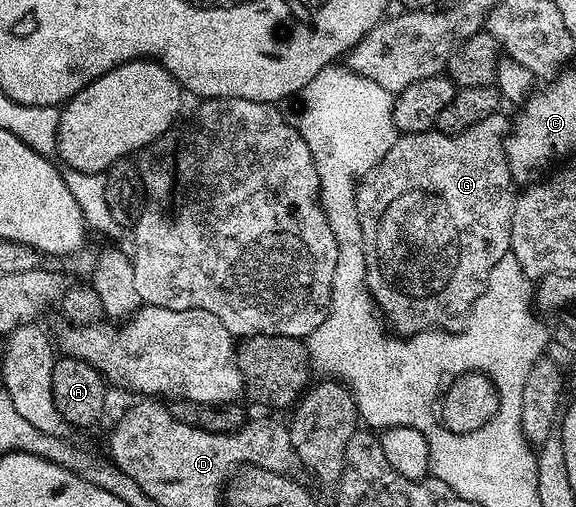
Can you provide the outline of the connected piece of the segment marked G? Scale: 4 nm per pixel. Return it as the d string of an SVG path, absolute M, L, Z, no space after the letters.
M499 112L472 124L459 134L443 134L441 130L425 130L419 134L404 134L395 137L392 148L380 160L380 164L369 175L368 180L362 180L356 186L356 212L360 216L360 228L364 232L364 256L366 257L366 287L374 305L378 307L385 325L395 335L409 336L425 330L444 330L453 327L454 321L465 319L474 307L475 300L484 292L488 272L500 261L500 256L510 253L510 229L512 228L512 212L516 201L516 183L510 175L508 156L506 155L506 135L512 129L511 119Z

